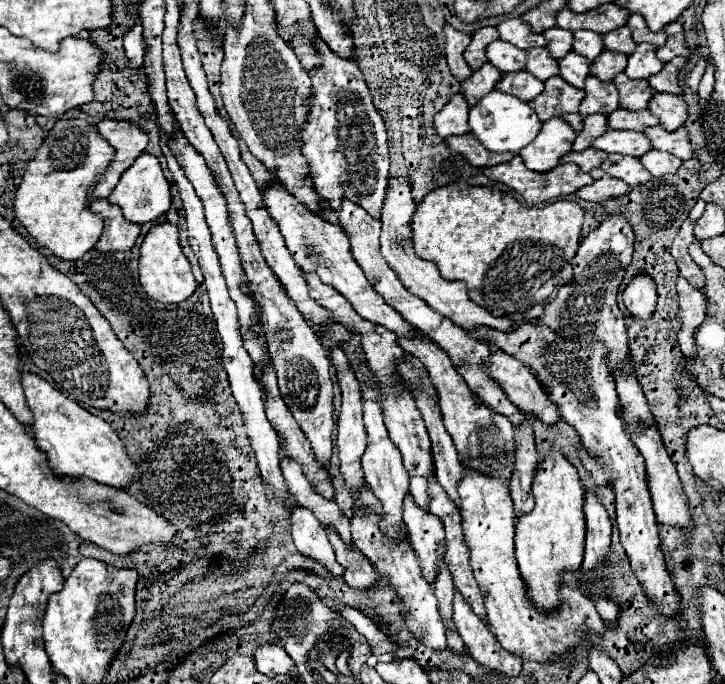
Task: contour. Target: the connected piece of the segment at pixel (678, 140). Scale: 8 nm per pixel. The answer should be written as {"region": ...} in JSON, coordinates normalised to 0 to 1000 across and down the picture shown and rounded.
{"region":[[[897,184],[897,187],[888,190],[888,196],[899,208],[899,216],[924,222],[924,225],[941,231],[941,234],[954,231],[954,216],[952,216],[952,208],[949,208],[949,193],[946,193],[943,184],[930,190],[930,193],[919,193],[913,184]]]}

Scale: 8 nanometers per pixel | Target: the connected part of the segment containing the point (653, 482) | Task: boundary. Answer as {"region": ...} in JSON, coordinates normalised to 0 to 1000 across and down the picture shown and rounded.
{"region":[[[863,520],[858,526],[855,541],[847,544],[847,558],[850,558],[852,585],[855,585],[852,588],[855,591],[852,594],[852,608],[858,611],[863,632],[869,635],[872,646],[877,649],[877,655],[883,658],[883,664],[891,673],[891,696],[894,696],[894,713],[897,713],[897,722],[899,722],[899,737],[902,737],[905,760],[910,766],[930,766],[930,769],[938,769],[938,772],[949,772],[954,766],[952,749],[949,749],[949,731],[946,731],[946,725],[941,719],[941,708],[935,702],[930,675],[924,673],[924,667],[921,667],[921,661],[919,661],[919,655],[913,649],[910,632],[905,626],[905,617],[899,611],[899,602],[894,596],[888,573],[886,573],[880,556],[877,556],[869,520]]]}

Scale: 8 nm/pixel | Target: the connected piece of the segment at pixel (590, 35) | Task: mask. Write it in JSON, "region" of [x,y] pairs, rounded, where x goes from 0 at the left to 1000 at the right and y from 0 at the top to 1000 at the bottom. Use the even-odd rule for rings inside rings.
{"region":[[[794,44],[792,47],[792,64],[789,64],[789,73],[811,88],[819,88],[830,73],[833,73],[833,64],[830,64],[830,56],[828,50],[817,47],[817,44]]]}

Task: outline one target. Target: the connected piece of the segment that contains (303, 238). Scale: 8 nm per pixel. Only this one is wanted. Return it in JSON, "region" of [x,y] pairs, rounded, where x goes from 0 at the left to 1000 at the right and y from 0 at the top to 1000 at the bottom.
{"region":[[[378,257],[372,266],[367,266],[361,287],[364,287],[370,313],[375,316],[375,322],[381,322],[381,327],[394,351],[394,363],[397,363],[400,374],[406,377],[406,383],[414,389],[417,398],[436,401],[447,415],[452,415],[452,418],[463,421],[469,430],[474,430],[477,439],[486,444],[486,450],[499,465],[519,471],[554,494],[571,497],[574,491],[579,491],[582,497],[593,497],[590,491],[577,485],[566,471],[560,471],[552,456],[546,456],[541,447],[535,447],[530,442],[530,436],[513,421],[513,415],[505,409],[499,392],[491,386],[486,365],[483,365],[483,351],[469,330],[458,330],[441,313],[425,307],[417,295],[411,295],[403,284],[397,284],[397,278],[392,278],[392,272]]]}

